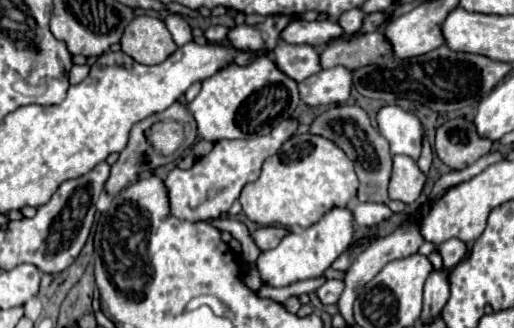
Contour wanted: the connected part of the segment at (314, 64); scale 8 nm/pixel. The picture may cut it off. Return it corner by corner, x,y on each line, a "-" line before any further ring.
278,42
270,58
276,66
292,80
302,82
304,78
320,72
320,56
312,46
292,46
286,42

